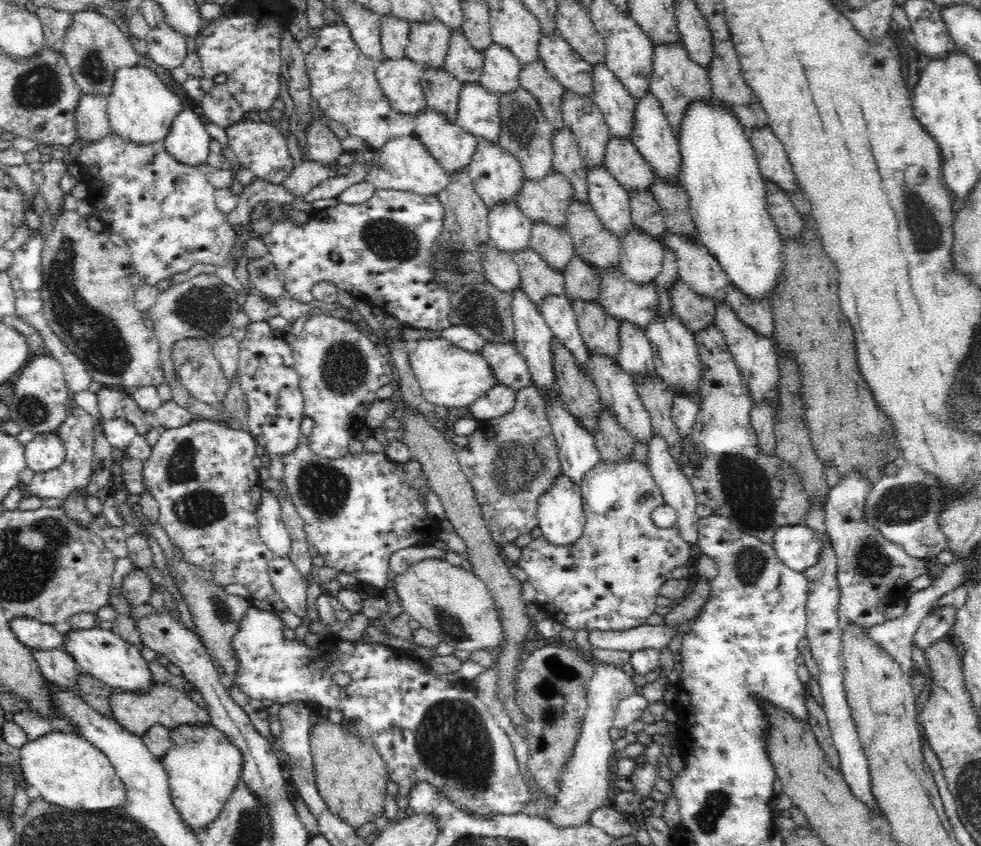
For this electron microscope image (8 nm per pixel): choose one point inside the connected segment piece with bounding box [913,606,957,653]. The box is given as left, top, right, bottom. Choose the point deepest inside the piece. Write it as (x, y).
(938, 625)

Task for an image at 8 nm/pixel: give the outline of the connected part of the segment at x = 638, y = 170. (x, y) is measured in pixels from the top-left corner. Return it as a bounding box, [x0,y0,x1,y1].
[604,136,655,196]

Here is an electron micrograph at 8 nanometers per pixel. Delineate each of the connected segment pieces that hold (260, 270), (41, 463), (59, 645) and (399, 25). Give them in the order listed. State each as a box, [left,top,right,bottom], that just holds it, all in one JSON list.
[[247,256,287,300],[25,433,65,472],[10,616,65,651],[381,13,410,58]]

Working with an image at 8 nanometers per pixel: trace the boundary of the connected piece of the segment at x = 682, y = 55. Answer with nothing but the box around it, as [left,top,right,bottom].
[650,43,712,135]

